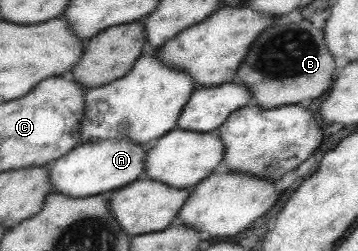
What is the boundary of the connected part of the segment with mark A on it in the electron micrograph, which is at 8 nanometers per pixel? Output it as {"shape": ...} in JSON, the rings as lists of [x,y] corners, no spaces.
{"shape":[[[111,139],[95,143],[78,143],[67,155],[50,162],[50,180],[53,192],[71,197],[107,195],[123,189],[133,181],[145,177],[147,151],[133,140]]]}

